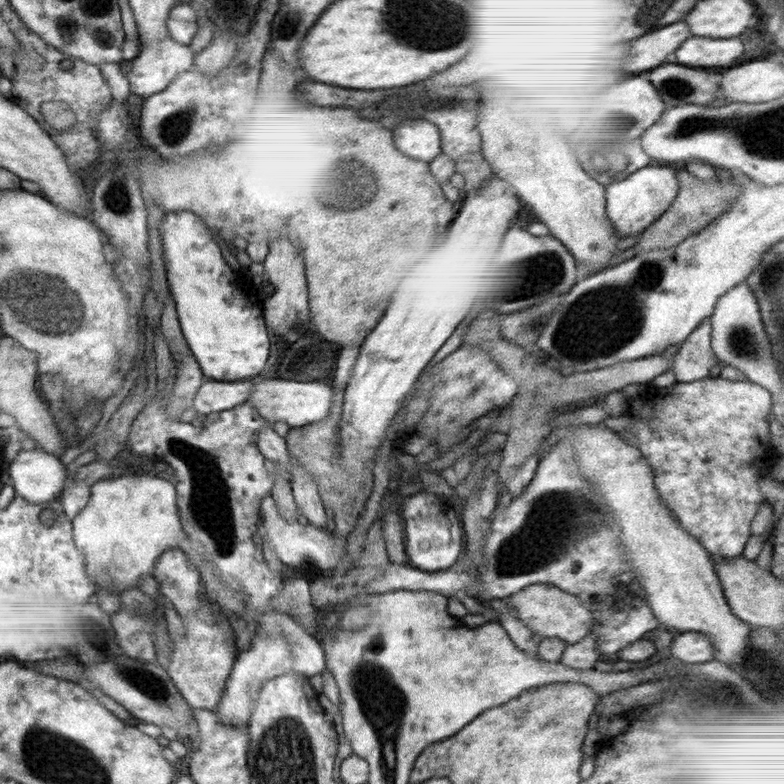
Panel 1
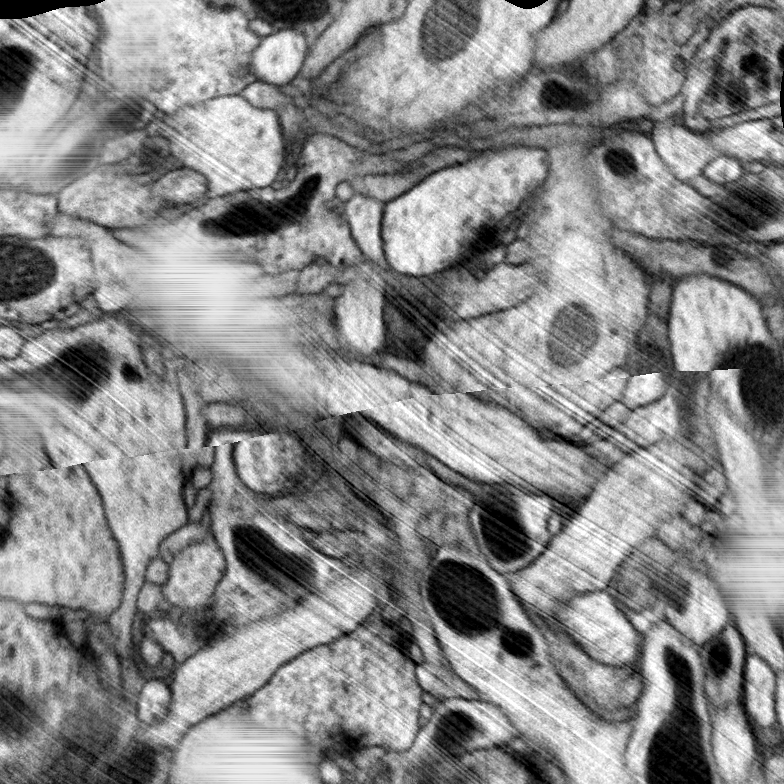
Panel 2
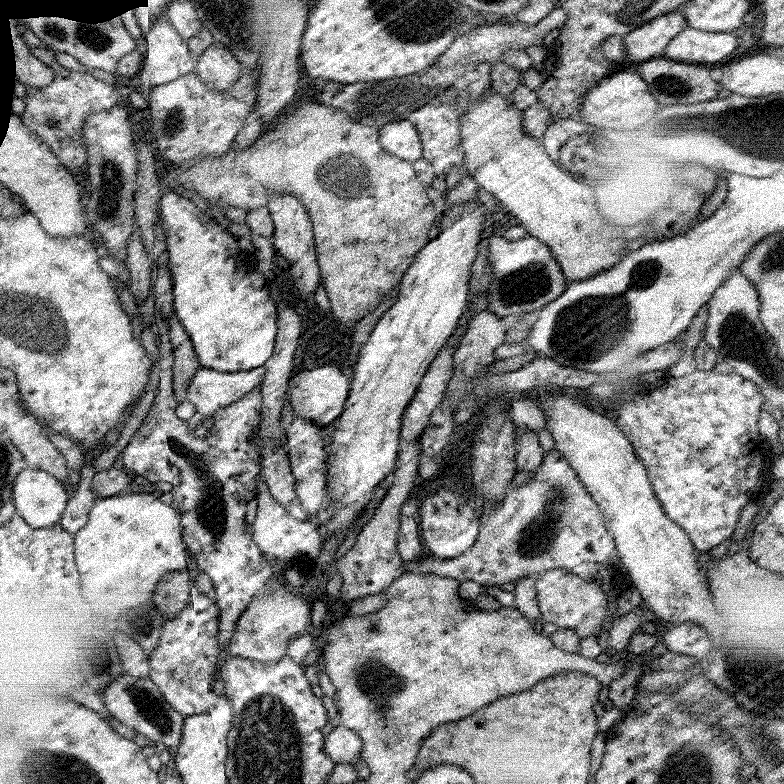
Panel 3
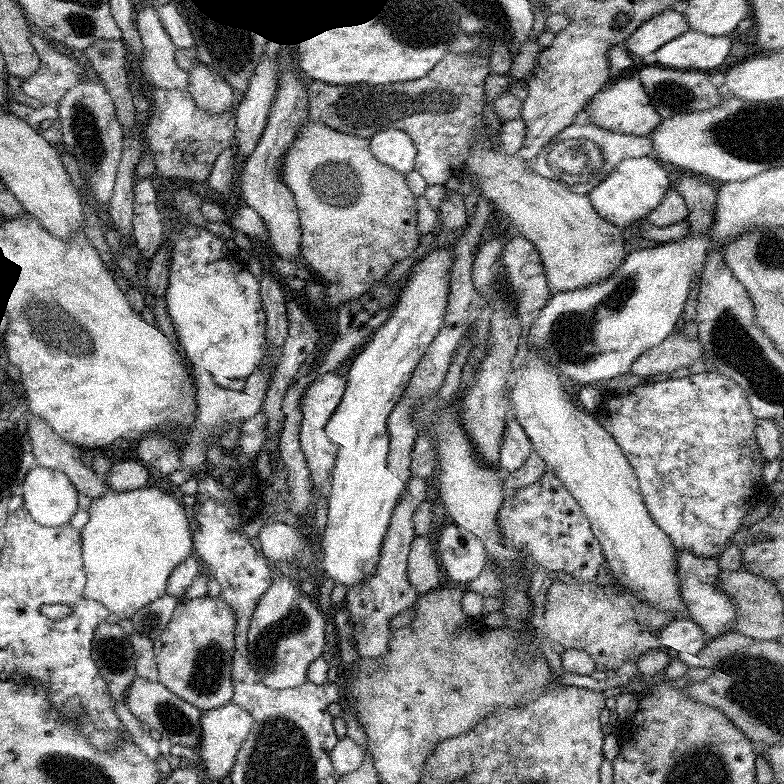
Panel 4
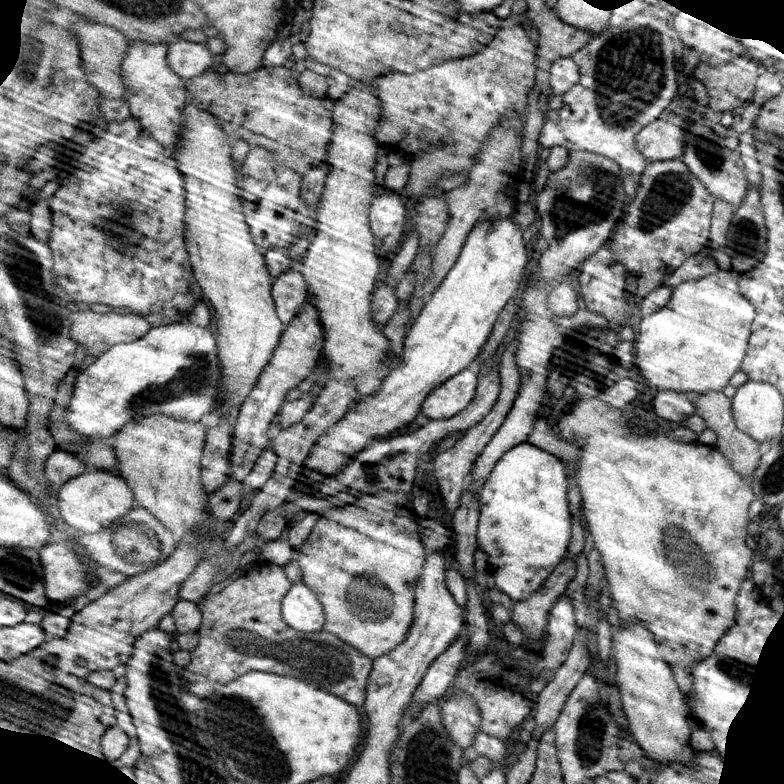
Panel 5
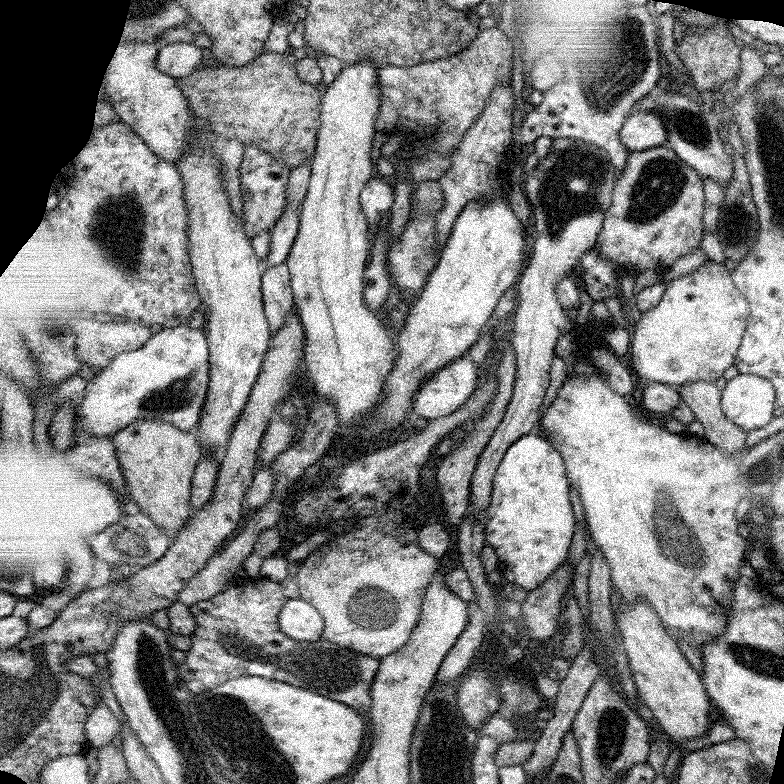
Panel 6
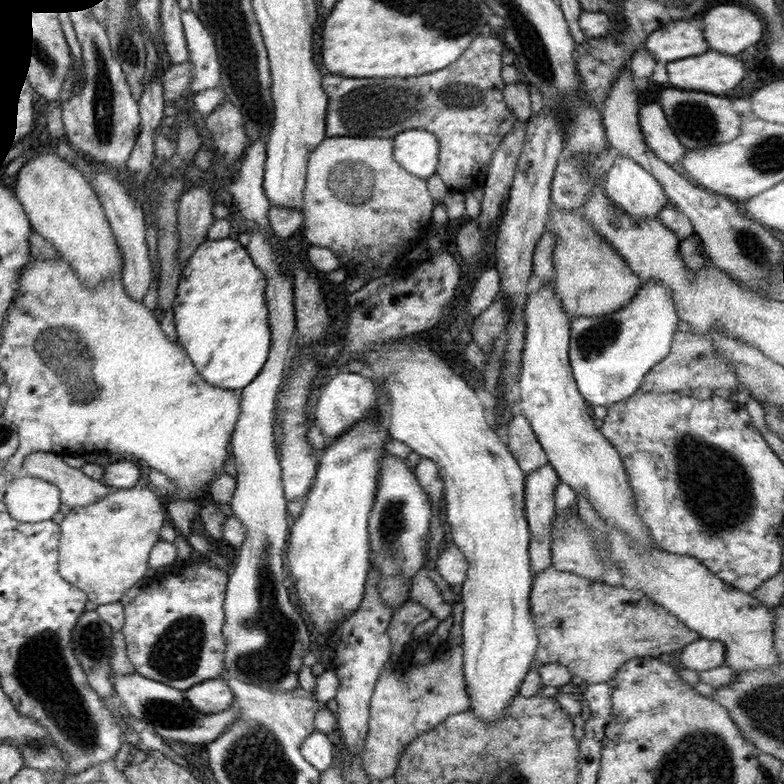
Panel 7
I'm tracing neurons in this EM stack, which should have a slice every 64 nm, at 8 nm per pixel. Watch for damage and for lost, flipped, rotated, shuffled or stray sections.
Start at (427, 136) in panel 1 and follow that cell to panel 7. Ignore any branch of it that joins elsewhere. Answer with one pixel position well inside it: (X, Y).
(416, 151)

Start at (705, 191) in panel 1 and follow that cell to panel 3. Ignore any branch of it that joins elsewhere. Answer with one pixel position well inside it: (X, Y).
(685, 203)

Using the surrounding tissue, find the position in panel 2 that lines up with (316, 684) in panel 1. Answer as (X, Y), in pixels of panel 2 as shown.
(87, 301)

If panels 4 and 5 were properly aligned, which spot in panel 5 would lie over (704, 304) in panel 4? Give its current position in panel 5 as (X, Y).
(60, 366)

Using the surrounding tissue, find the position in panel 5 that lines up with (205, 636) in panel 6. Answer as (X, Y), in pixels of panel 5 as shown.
(211, 632)

